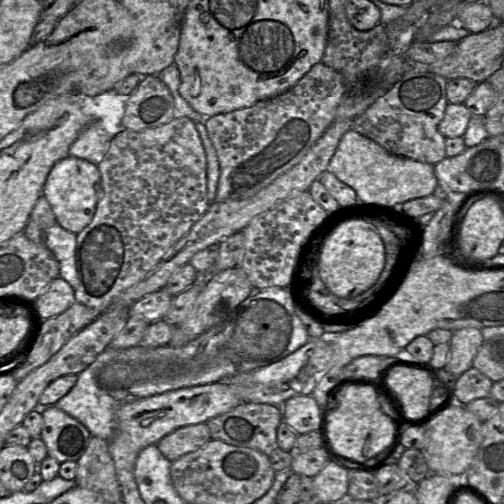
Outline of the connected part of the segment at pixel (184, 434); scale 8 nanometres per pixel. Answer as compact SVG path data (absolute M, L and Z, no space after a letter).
M206 423L180 427L157 442L157 447L165 458L171 462L193 452L211 440Z

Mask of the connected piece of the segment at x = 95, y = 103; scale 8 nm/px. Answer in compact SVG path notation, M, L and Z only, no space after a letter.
M109 90L94 97L82 97L79 105L84 114L98 122L113 138L123 129L121 122L128 98L127 95Z

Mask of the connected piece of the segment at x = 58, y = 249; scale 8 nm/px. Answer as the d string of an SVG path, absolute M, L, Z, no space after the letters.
M58 223L45 230L45 232L45 246L59 262L59 276L67 281L75 290L78 286L76 234L67 231Z

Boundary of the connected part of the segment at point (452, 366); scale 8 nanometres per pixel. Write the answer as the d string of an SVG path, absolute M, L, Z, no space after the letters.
M468 327L453 331L450 354L444 368L455 376L462 375L472 367L483 342L481 329Z

